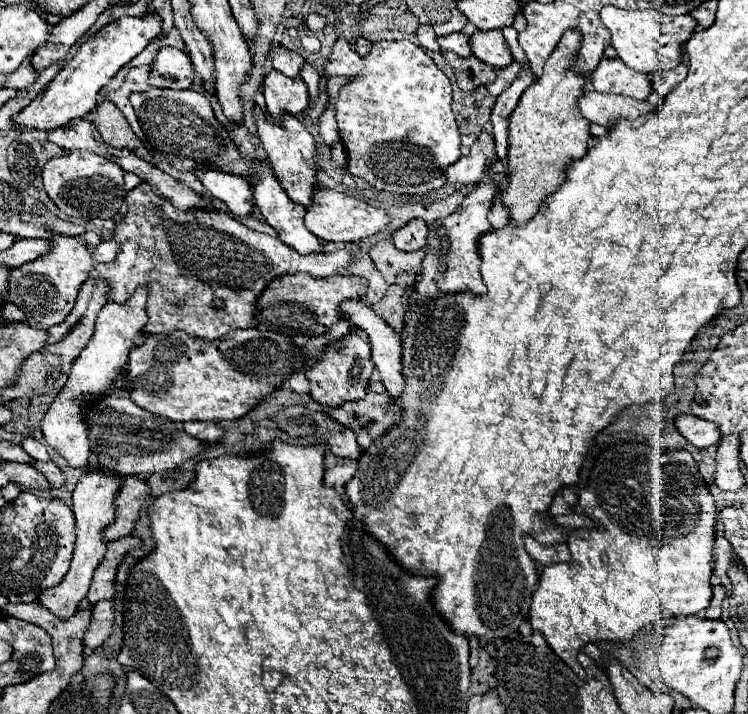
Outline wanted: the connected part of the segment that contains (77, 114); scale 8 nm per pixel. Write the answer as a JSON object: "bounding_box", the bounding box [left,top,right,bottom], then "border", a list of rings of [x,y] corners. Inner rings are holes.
{"bounding_box":[12,16,160,130],"border":[[[122,16],[108,26],[104,26],[94,38],[88,38],[78,54],[56,74],[56,78],[42,90],[30,106],[20,110],[12,122],[22,130],[54,130],[58,126],[66,126],[74,118],[84,118],[98,104],[98,92],[114,78],[114,74],[128,64],[136,54],[140,54],[150,40],[160,34],[160,18],[158,16],[140,16],[130,18]],[[46,92],[46,94],[44,94]]]}

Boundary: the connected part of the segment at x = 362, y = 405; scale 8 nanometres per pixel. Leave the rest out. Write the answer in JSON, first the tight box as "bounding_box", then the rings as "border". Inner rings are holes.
{"bounding_box":[342,382,394,438],"border":[[[376,382],[368,386],[364,400],[348,402],[342,408],[348,414],[348,426],[352,430],[364,430],[370,438],[378,438],[390,428],[390,404],[394,404],[394,400],[390,400],[386,388]]]}

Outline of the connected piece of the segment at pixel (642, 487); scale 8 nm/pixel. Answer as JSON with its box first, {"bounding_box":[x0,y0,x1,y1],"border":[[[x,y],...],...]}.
{"bounding_box":[530,444,716,678],"border":[[[616,444],[618,450],[606,448],[596,460],[590,482],[578,494],[576,512],[590,516],[598,528],[572,530],[568,548],[572,560],[566,564],[550,564],[544,568],[538,588],[532,594],[530,626],[540,632],[554,654],[584,678],[584,670],[574,662],[586,644],[598,642],[630,642],[642,628],[654,628],[660,620],[674,616],[690,616],[706,610],[712,600],[712,550],[716,506],[704,478],[690,452],[678,450],[652,458],[652,450],[644,444]]]}

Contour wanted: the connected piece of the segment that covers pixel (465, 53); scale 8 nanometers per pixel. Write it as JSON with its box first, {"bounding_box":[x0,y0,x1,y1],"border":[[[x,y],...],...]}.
{"bounding_box":[438,32,472,58],"border":[[[452,32],[452,34],[446,34],[446,36],[438,36],[438,44],[440,44],[442,50],[452,50],[462,58],[472,56],[468,36],[464,36],[462,32]]]}

